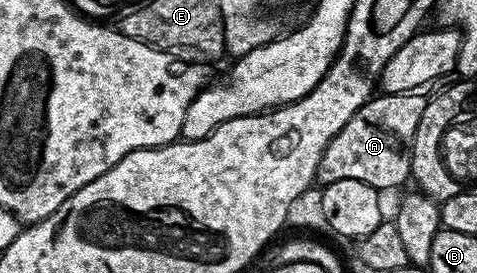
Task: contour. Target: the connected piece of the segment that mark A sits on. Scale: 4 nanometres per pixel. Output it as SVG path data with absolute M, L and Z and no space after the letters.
M421 90L374 95L345 122L343 130L331 138L327 150L321 154L316 169L320 183L327 185L343 182L343 178L355 178L359 182L367 182L367 186L386 190L399 187L404 180L408 181L411 142L415 138L415 129L419 127L419 117L423 115L423 106L427 106L428 101L429 96Z

